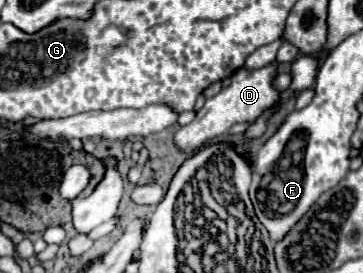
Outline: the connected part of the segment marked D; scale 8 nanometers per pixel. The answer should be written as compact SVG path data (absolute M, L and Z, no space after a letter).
M272 61L260 69L248 71L248 69L238 69L232 79L230 85L226 89L222 89L218 95L206 99L204 107L196 113L196 119L190 125L184 125L176 135L174 141L180 149L192 153L196 149L200 149L202 145L214 141L216 137L222 137L228 133L228 129L236 123L244 123L244 121L254 121L256 117L260 117L264 111L272 109L278 99L280 99L280 91L274 89L274 81L278 77L278 61Z

